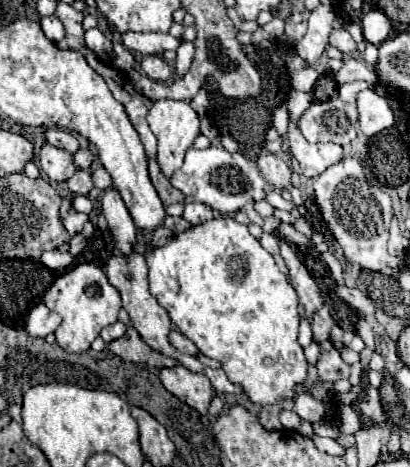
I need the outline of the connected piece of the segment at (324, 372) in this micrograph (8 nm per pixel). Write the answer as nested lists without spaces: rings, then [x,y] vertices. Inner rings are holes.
[[[331,340],[319,344],[321,354],[317,362],[317,374],[321,382],[335,382],[339,378],[349,378],[349,366],[343,362],[341,354],[335,350]]]

